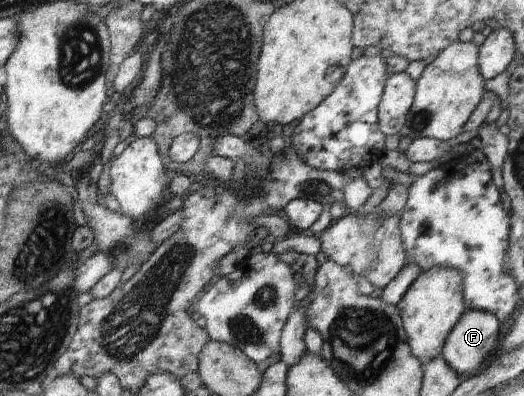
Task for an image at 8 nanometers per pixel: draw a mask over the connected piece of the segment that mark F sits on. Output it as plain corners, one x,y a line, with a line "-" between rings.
467,310
461,313
453,328
445,336
441,345
440,356
444,363
455,371
461,379
474,375
479,364
485,364
491,357
491,352
497,346
497,332
503,325
491,314
482,310

